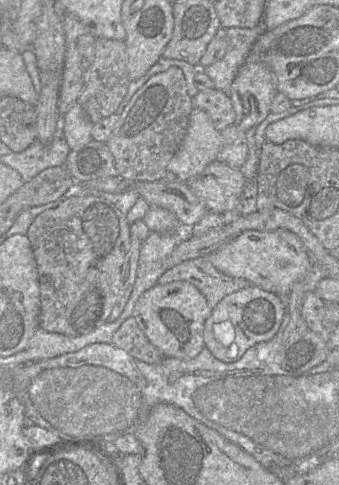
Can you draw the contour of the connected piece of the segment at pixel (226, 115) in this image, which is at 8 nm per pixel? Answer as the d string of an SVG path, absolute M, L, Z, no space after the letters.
M217 89L199 92L194 97L195 109L202 110L210 117L215 130L220 134L235 124L235 111L227 93Z

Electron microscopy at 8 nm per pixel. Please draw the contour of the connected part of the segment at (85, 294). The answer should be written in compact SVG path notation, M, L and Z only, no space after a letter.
M93 195L67 198L60 202L55 208L50 208L42 214L39 214L30 225L26 235L29 238L38 270L41 303L39 328L46 332L58 333L66 336L86 335L96 329L99 325L109 322L109 317L112 314L112 308L115 304L122 304L124 310L135 283L141 242L136 238L131 238L130 224L126 220L125 215L113 204L106 202L100 196Z

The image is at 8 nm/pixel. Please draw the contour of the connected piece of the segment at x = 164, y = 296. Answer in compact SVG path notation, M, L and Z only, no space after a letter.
M178 281L157 284L146 291L136 303L131 317L164 358L191 360L204 348L203 330L211 313L205 297L194 285Z

